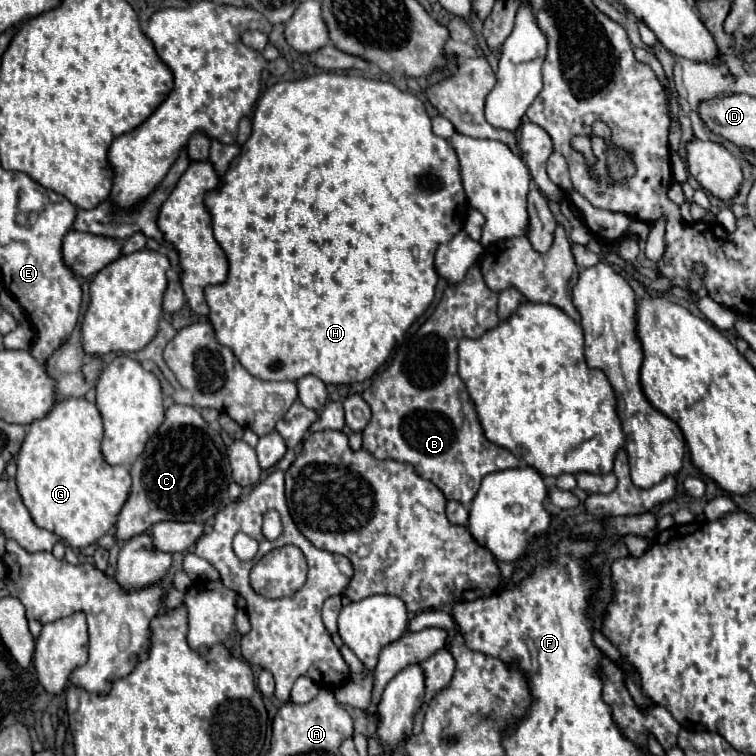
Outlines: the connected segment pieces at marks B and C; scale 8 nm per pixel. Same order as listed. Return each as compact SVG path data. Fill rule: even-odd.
M474 264L460 284L448 286L444 290L440 304L436 306L432 316L418 328L412 342L400 346L388 368L382 370L374 378L372 386L362 392L362 398L372 408L372 420L362 430L364 438L362 448L366 448L372 456L380 460L392 458L398 462L412 464L422 478L434 482L444 492L446 500L458 500L460 504L464 504L464 508L470 508L472 498L476 496L476 490L480 488L484 476L518 466L518 458L514 454L484 438L474 406L470 420L470 396L466 392L464 382L458 376L458 340L464 336L480 338L488 328L494 328L500 322L496 304L498 294L486 286L480 266Z
M172 404L166 410L166 420L156 432L154 438L148 440L146 450L138 456L138 460L130 468L132 476L132 490L118 514L118 540L128 540L140 532L150 530L156 522L162 520L178 520L178 522L206 522L212 518L226 496L226 488L230 484L230 464L226 456L226 446L222 444L220 434L216 434L208 422L200 416L198 410L186 404Z

